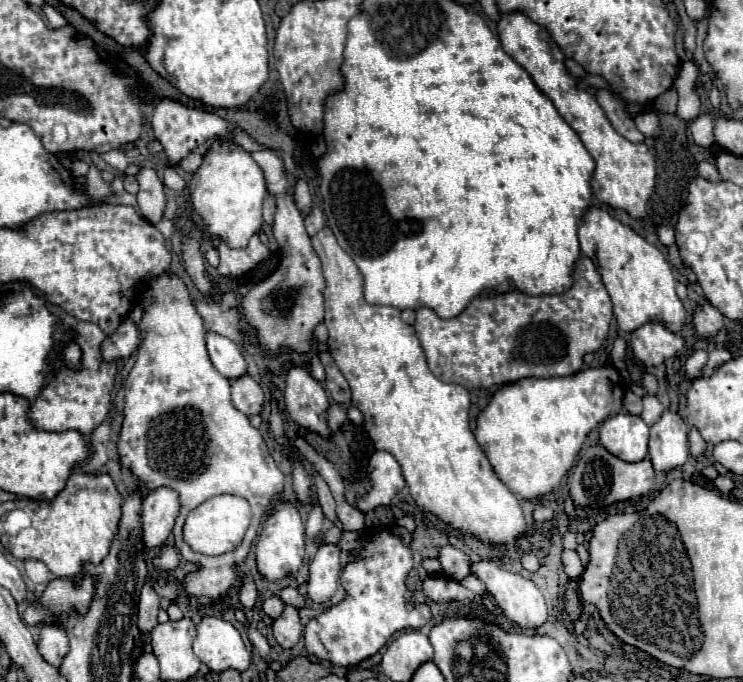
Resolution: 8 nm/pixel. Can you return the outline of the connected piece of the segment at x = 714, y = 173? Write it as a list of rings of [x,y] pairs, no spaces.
[[[700,162],[700,164],[698,164],[698,172],[700,172],[702,178],[706,178],[706,180],[710,180],[710,182],[720,182],[720,180],[722,180],[720,172],[718,172],[716,166],[710,164],[710,162]]]

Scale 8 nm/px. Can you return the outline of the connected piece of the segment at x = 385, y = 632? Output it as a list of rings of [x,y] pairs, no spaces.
[[[392,530],[364,538],[364,546],[352,552],[352,560],[342,572],[342,586],[348,596],[340,604],[312,618],[306,626],[306,650],[334,666],[356,666],[374,656],[396,632],[422,628],[430,618],[430,606],[410,606],[406,602],[406,574],[412,570],[412,552]]]

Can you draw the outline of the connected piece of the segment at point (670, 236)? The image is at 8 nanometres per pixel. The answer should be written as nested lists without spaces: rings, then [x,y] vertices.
[[[658,226],[656,230],[658,230],[658,238],[664,246],[672,246],[676,242],[676,232],[672,226]]]

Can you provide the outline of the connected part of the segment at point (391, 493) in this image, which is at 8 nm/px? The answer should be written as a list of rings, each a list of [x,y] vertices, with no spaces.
[[[374,452],[368,464],[368,474],[372,480],[372,492],[364,499],[358,499],[356,508],[363,513],[380,506],[391,504],[392,498],[404,488],[404,476],[400,464],[388,452]]]

